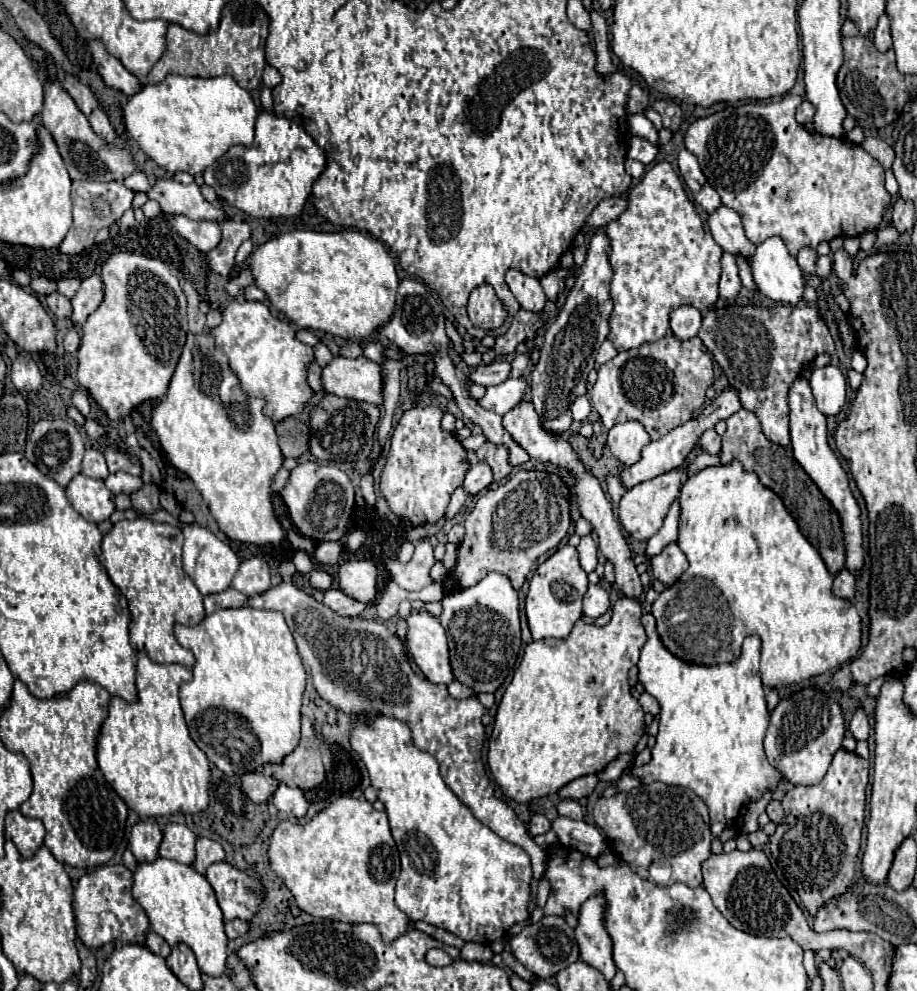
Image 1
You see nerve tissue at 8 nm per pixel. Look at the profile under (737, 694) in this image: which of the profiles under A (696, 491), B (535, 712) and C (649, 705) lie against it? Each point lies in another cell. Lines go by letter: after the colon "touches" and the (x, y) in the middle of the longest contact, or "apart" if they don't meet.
A: touches (716, 664)
B: touches (646, 637)
C: touches (655, 700)

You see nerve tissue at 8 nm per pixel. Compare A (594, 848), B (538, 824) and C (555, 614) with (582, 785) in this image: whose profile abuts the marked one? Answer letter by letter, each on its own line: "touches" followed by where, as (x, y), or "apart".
A: apart
B: apart
C: apart

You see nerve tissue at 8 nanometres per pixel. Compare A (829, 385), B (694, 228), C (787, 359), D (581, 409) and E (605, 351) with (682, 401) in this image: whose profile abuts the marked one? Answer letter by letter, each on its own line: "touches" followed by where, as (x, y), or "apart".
A: apart
B: touches (645, 342)
C: touches (704, 347)
D: touches (590, 402)
E: touches (609, 359)

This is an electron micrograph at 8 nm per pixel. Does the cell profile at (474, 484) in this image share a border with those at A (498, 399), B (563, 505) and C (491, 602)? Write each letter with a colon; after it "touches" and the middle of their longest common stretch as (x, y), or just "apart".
A: apart
B: touches (482, 491)
C: apart

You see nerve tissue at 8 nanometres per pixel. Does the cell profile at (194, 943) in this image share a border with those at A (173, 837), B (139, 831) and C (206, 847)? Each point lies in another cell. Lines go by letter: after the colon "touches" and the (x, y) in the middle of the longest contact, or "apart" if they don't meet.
A: touches (175, 860)
B: touches (149, 861)
C: touches (197, 871)

